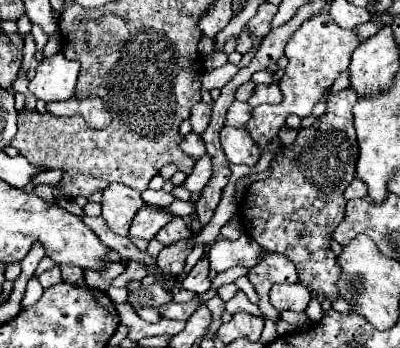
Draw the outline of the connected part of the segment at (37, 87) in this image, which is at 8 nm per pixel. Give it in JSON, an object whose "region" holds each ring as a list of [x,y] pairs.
{"region":[[[59,52],[39,62],[37,72],[29,82],[29,90],[45,102],[69,100],[75,94],[77,74],[79,74],[77,60],[67,60]]]}

